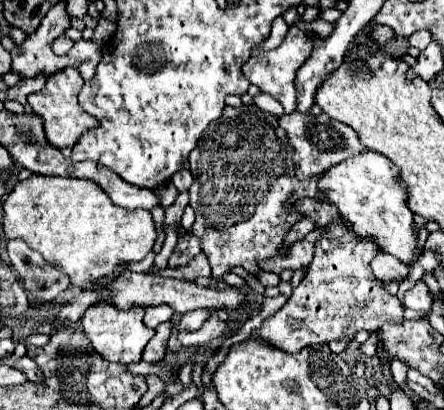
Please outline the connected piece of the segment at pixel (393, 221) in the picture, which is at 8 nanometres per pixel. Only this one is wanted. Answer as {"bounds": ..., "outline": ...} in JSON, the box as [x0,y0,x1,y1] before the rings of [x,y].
{"bounds":[319,152,421,266],"outline":[[[363,152],[355,158],[349,158],[321,176],[319,190],[329,198],[327,202],[335,204],[351,222],[351,228],[359,238],[373,238],[379,250],[393,254],[405,266],[413,266],[421,250],[417,246],[417,232],[413,212],[407,206],[407,184],[399,178],[399,168],[385,156],[377,152]]]}

